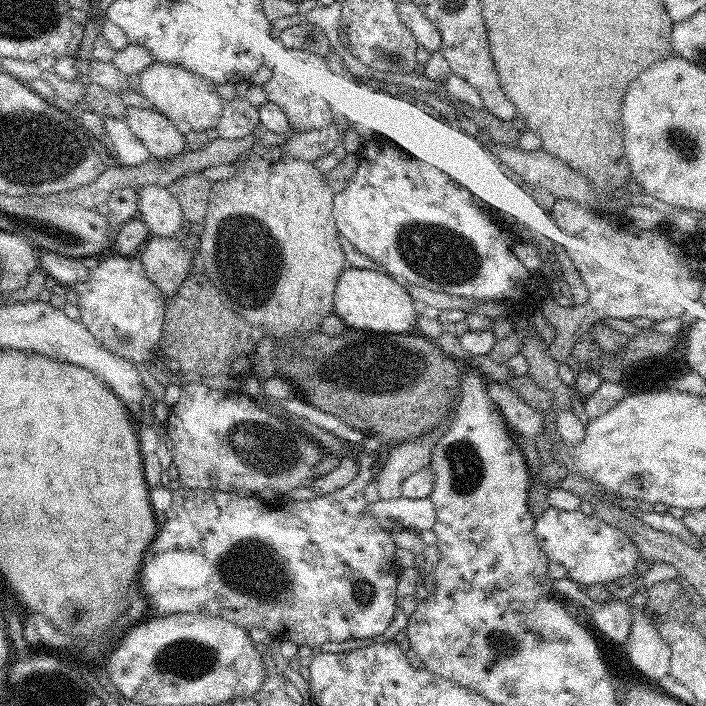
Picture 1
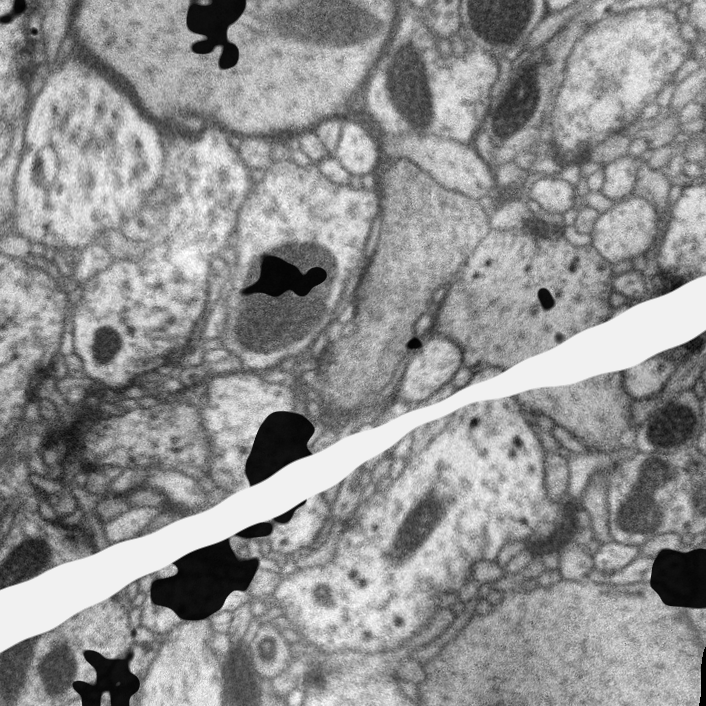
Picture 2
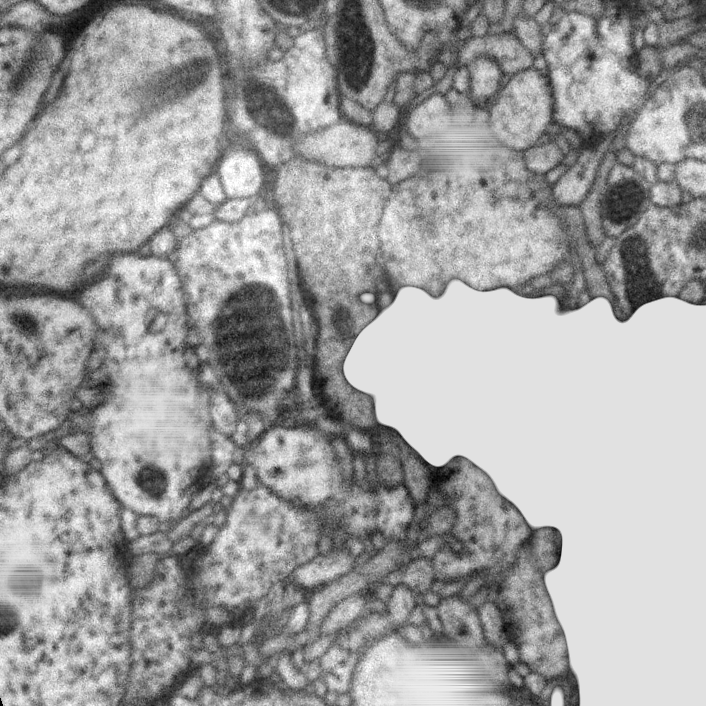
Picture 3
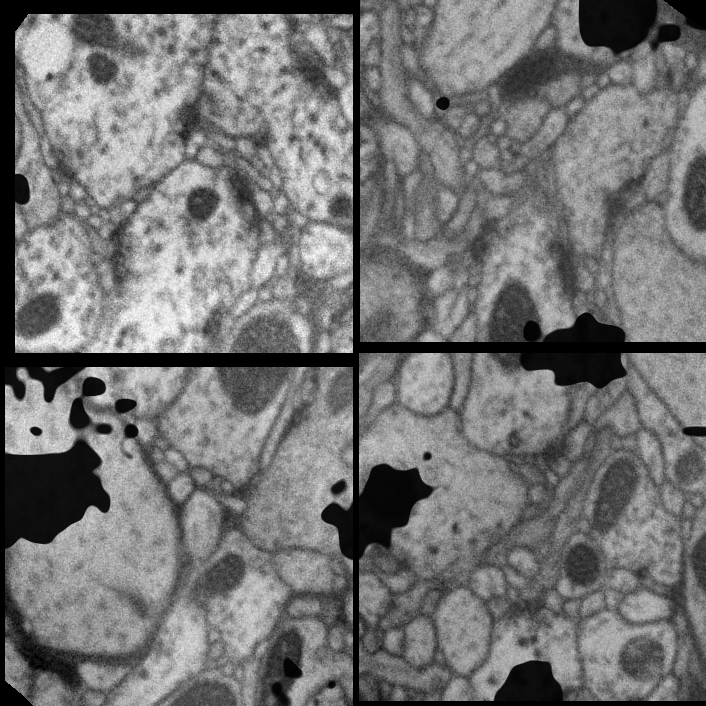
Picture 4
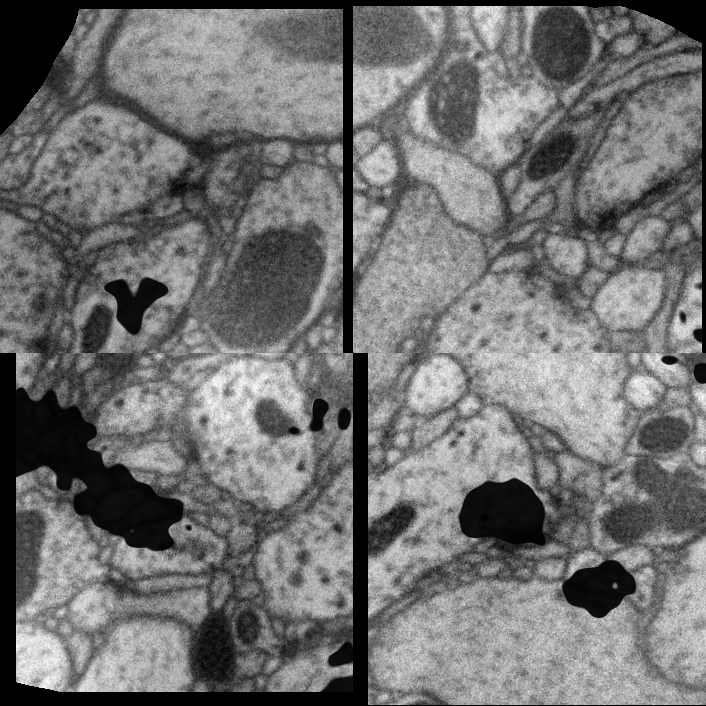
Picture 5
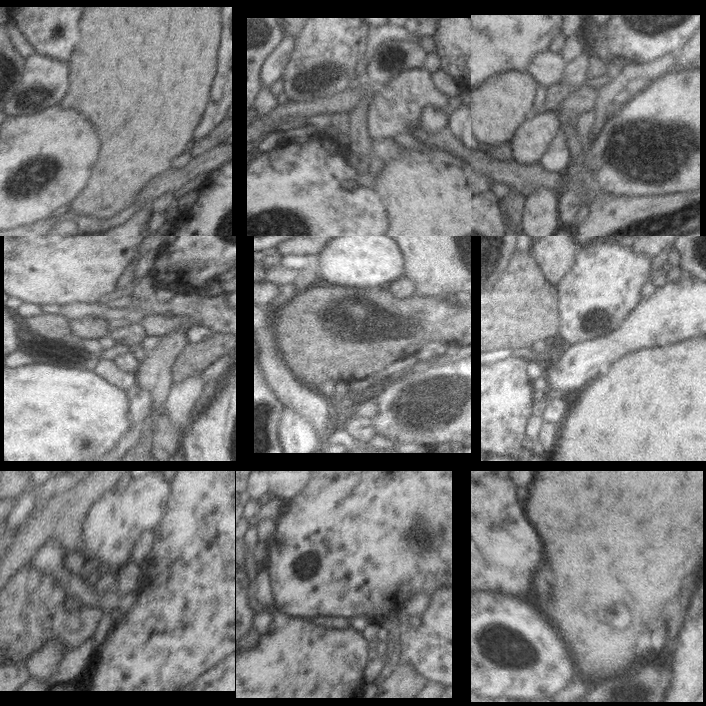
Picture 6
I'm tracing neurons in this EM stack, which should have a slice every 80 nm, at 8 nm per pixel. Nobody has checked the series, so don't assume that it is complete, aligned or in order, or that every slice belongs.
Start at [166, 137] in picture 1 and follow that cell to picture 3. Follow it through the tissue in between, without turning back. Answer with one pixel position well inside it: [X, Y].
[485, 75]

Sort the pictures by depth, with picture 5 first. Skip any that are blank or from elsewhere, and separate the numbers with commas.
5, 2, 3, 4, 6, 1

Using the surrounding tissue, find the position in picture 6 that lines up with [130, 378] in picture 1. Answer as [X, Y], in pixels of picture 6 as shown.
[581, 356]

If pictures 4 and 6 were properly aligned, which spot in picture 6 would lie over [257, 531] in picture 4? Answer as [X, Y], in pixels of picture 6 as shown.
[552, 323]

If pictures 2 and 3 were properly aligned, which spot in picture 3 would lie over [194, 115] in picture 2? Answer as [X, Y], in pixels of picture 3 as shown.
[103, 267]

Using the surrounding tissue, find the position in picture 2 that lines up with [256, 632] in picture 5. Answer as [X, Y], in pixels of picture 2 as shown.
[274, 665]

